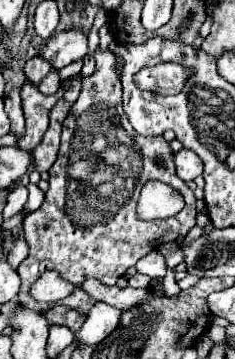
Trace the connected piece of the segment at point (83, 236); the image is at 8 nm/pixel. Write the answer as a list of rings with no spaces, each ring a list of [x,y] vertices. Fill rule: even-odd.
[[[96,50],[96,80],[104,82],[106,86],[92,86],[90,98],[78,98],[76,104],[72,106],[72,112],[64,120],[62,128],[62,144],[56,162],[50,168],[50,188],[46,192],[44,204],[30,212],[24,218],[24,238],[30,248],[28,256],[22,260],[18,274],[22,278],[18,302],[26,304],[30,310],[42,312],[52,308],[52,302],[38,302],[30,296],[30,286],[42,276],[46,270],[56,270],[66,282],[80,284],[86,278],[100,278],[104,284],[112,286],[120,276],[124,276],[128,266],[134,266],[142,256],[150,254],[152,250],[158,250],[162,244],[174,242],[178,236],[186,236],[188,230],[196,224],[196,196],[194,192],[186,186],[176,176],[174,168],[174,154],[168,148],[168,142],[164,136],[140,136],[134,132],[132,124],[128,122],[124,110],[122,110],[122,84],[116,76],[116,56],[112,52],[100,52]],[[82,164],[90,168],[92,182],[82,180]],[[146,180],[160,180],[176,188],[184,200],[186,206],[180,210],[176,216],[166,218],[166,220],[156,220],[156,222],[140,222],[136,220],[136,200],[140,194],[140,188]]]

